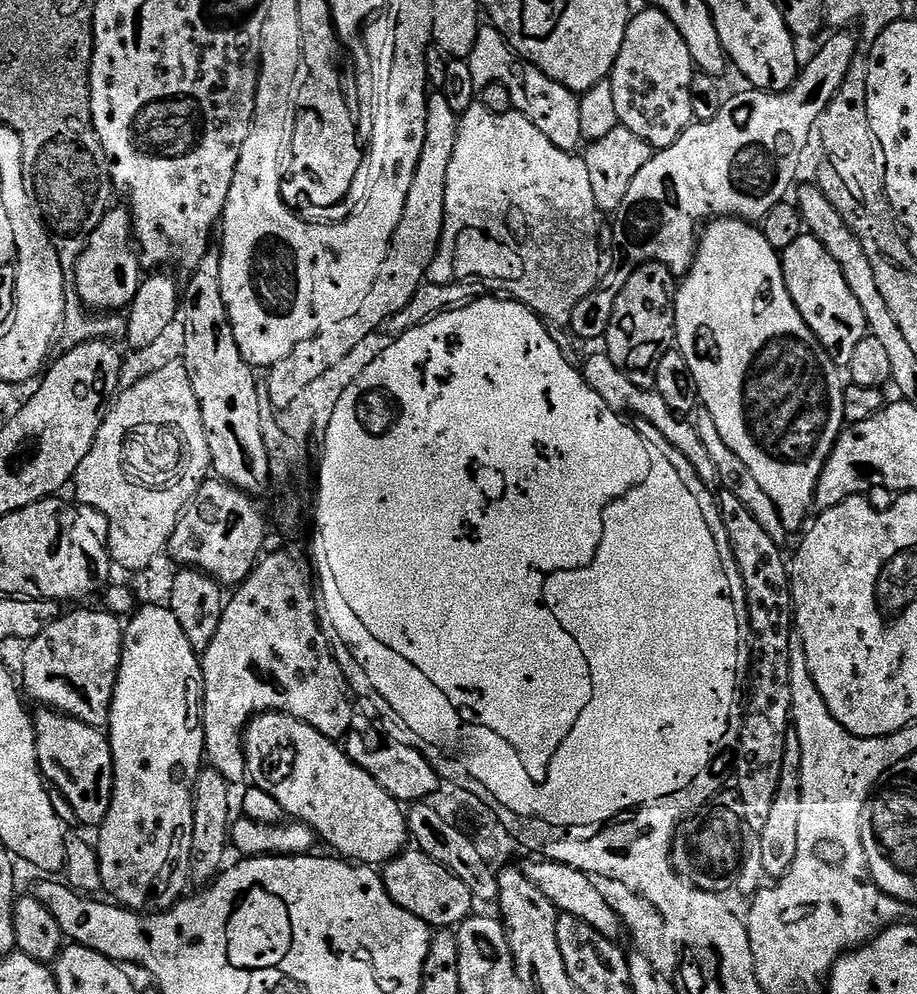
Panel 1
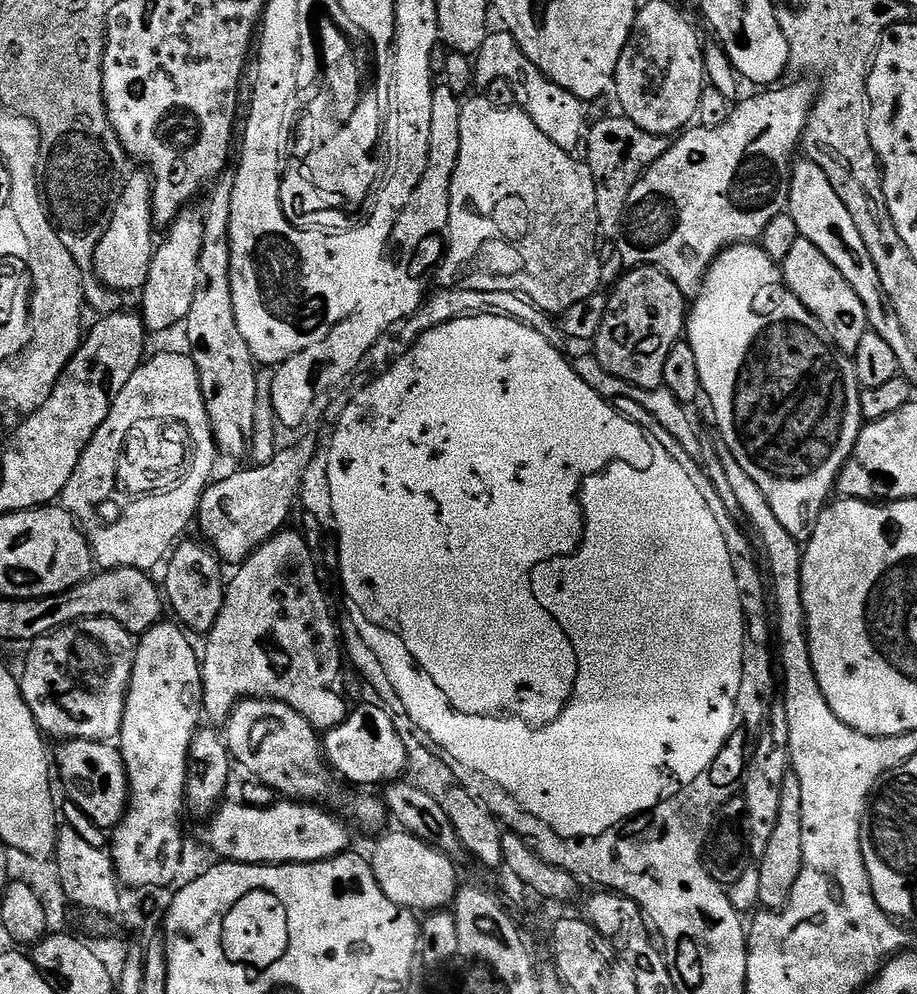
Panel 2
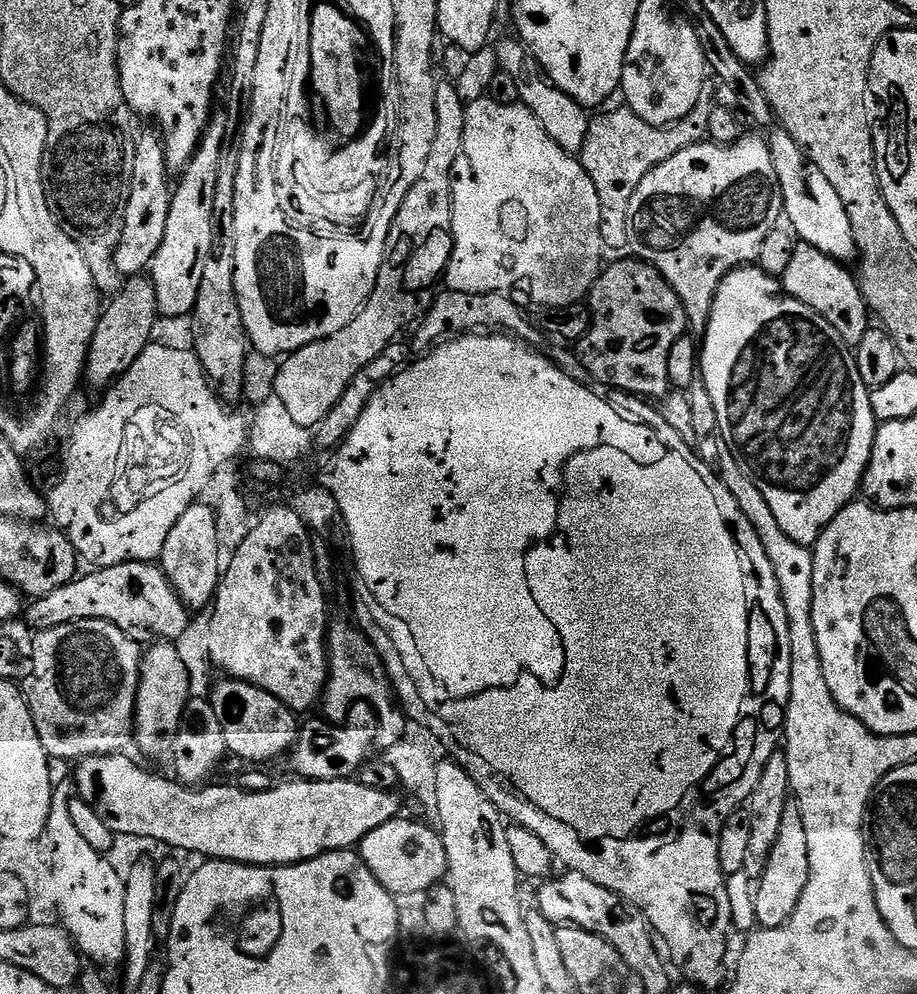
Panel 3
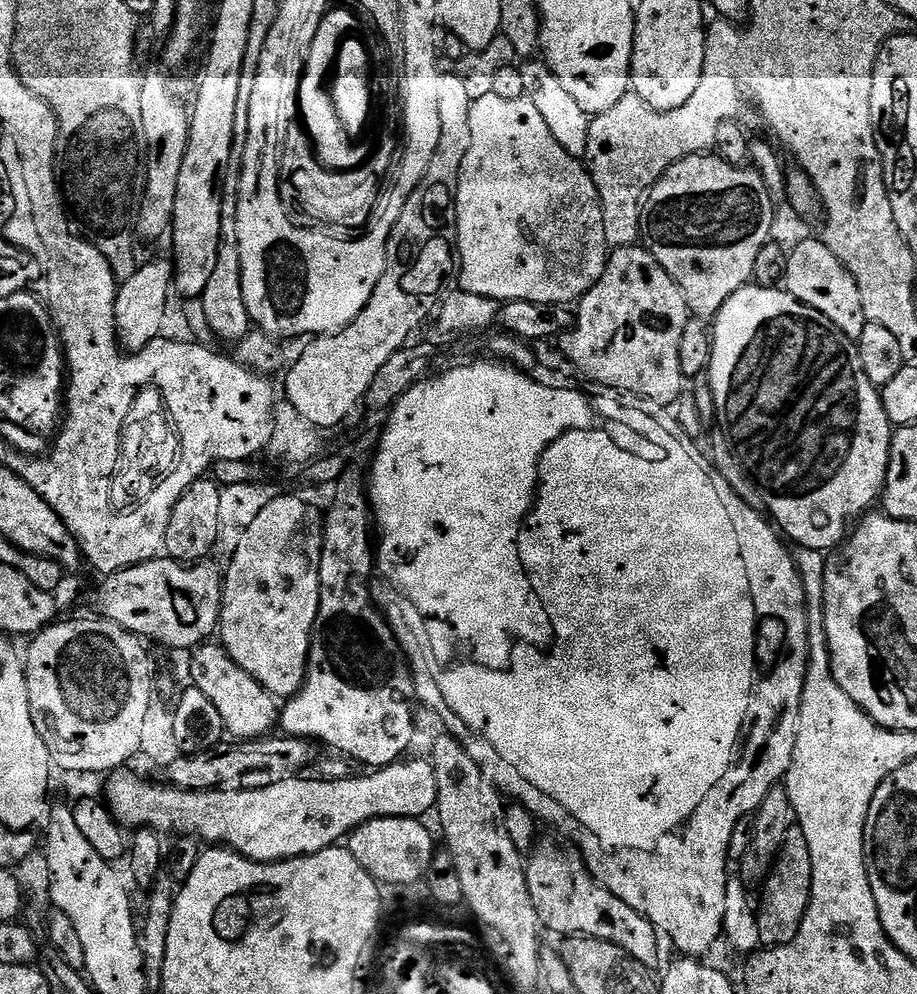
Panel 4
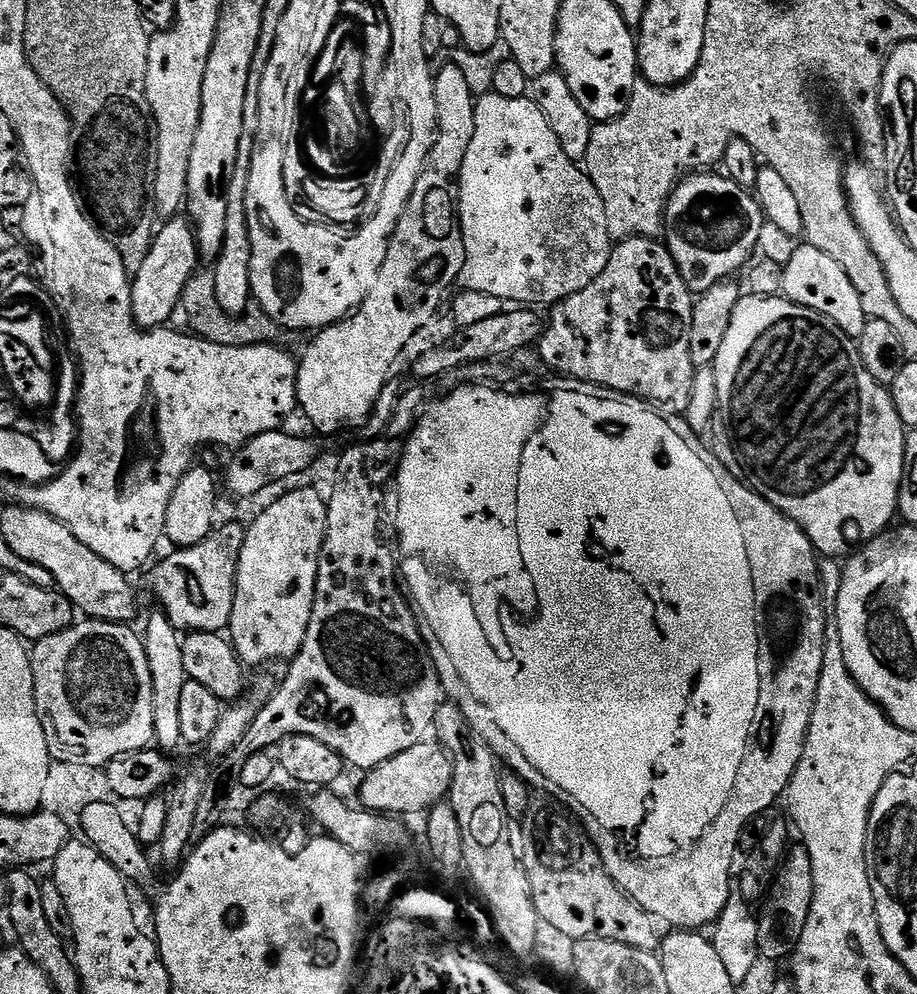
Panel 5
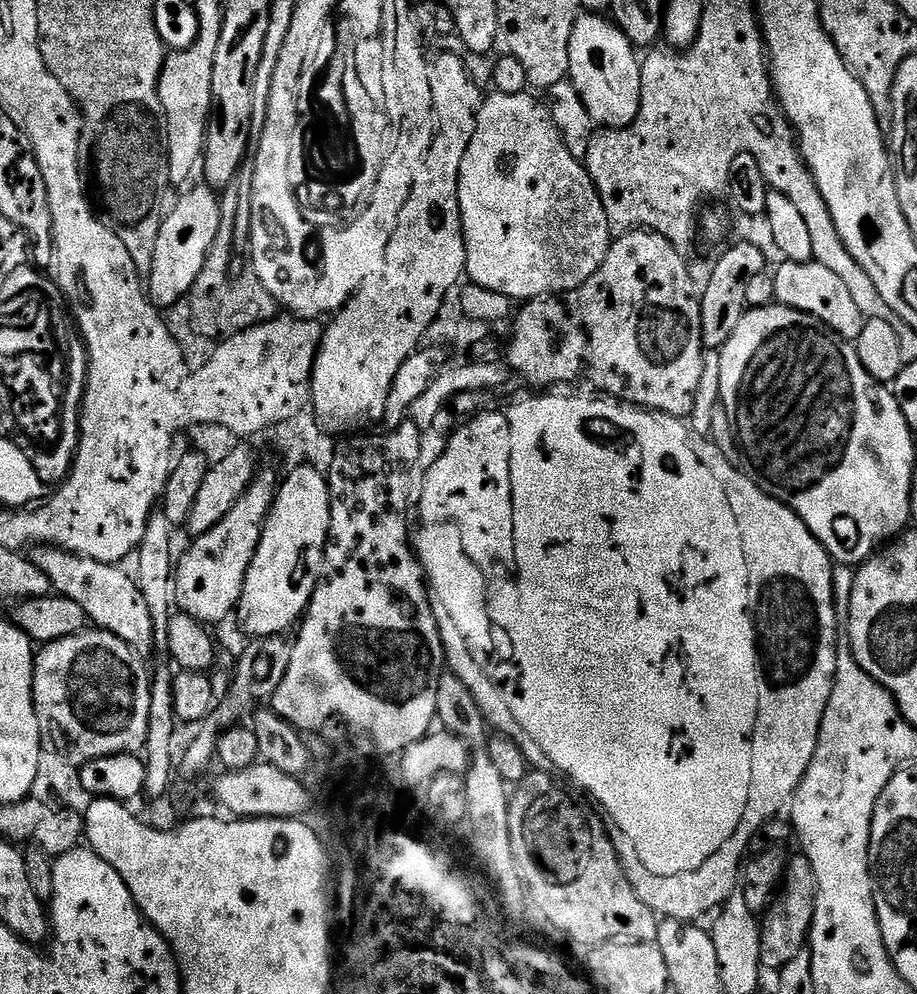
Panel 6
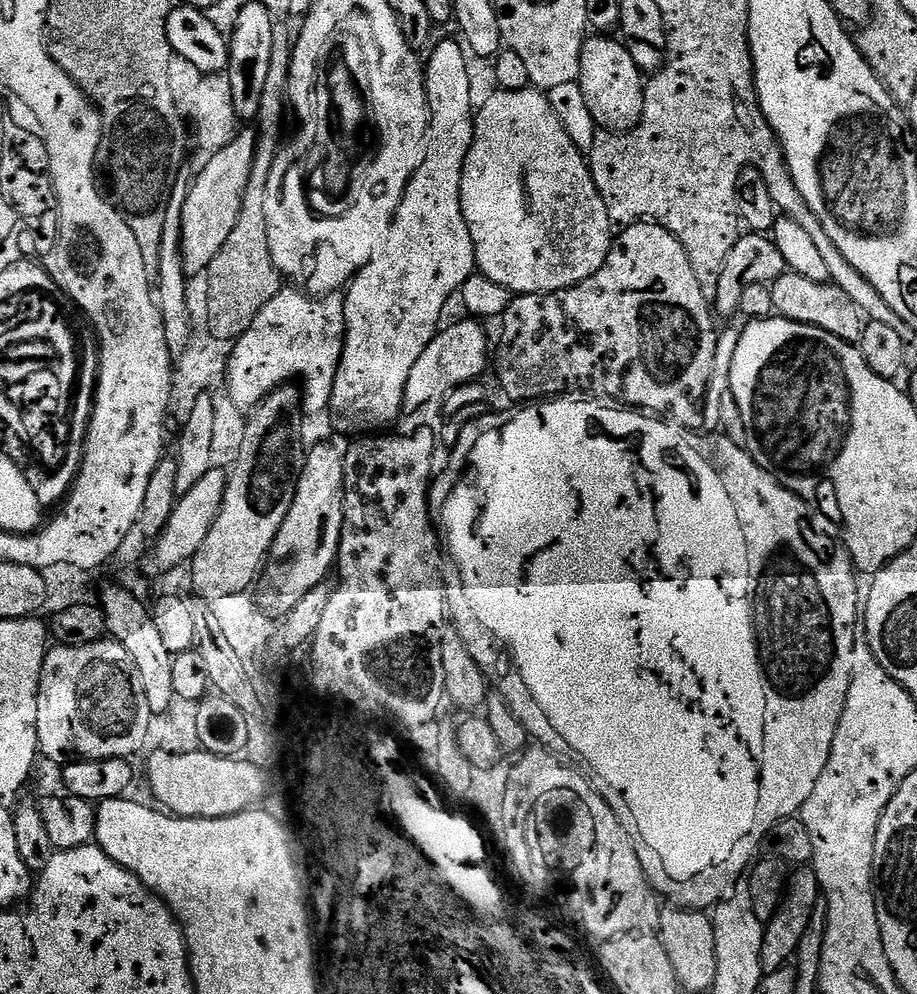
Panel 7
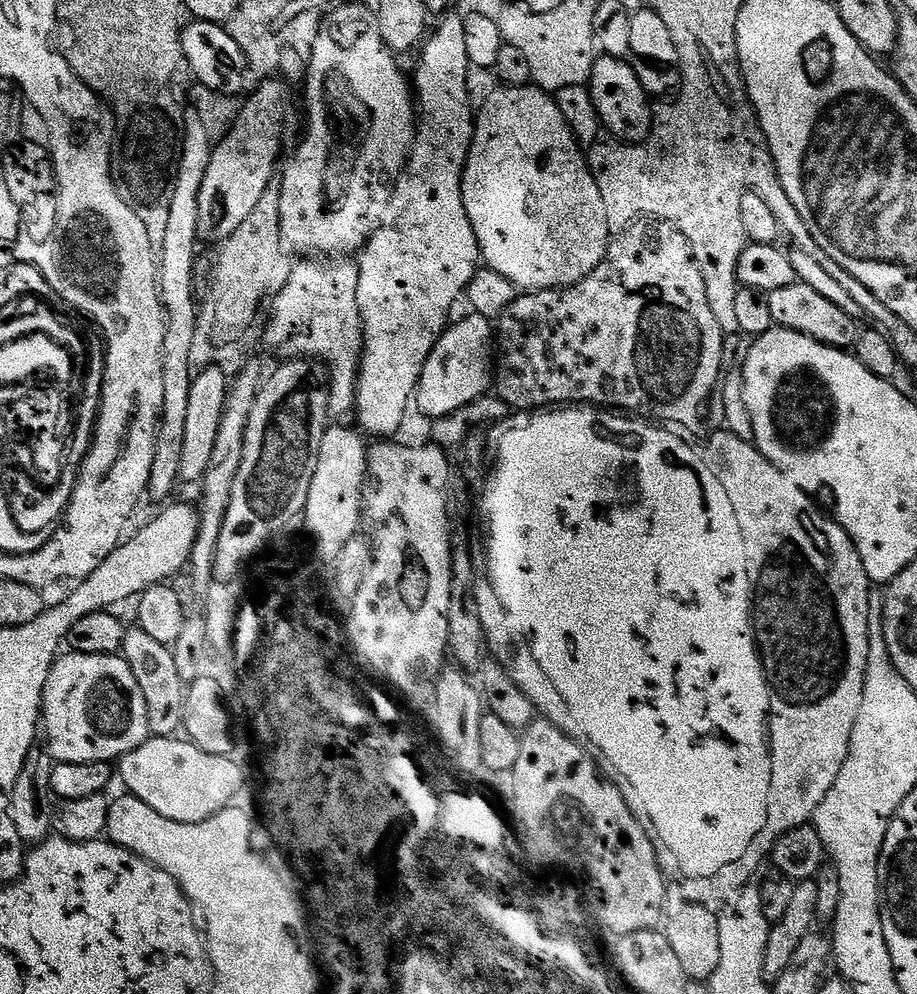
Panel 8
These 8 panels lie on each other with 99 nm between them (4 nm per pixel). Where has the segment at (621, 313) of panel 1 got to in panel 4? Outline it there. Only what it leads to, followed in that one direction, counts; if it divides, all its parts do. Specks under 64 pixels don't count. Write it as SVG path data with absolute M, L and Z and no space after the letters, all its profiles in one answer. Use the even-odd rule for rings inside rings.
M629 246L627 248L615 249L609 255L608 265L602 274L602 278L598 278L595 286L585 296L580 297L578 307L580 309L575 309L572 327L559 337L558 348L573 363L581 377L584 375L586 379L593 380L596 384L601 384L604 390L611 390L629 396L640 396L643 400L652 400L661 406L675 405L680 397L685 395L686 388L684 388L684 384L686 384L686 378L682 374L682 366L678 362L678 350L682 350L682 330L686 330L690 319L688 300L682 294L680 287L674 282L674 278L670 278L670 274L666 274L666 270L662 270L660 263L649 254L647 248L643 246Z

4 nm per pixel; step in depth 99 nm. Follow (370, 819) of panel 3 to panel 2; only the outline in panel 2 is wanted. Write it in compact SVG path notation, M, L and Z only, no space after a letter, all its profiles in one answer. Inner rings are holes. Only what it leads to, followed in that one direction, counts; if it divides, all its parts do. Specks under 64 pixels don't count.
M66 740L59 747L54 768L60 771L65 794L102 830L115 828L128 810L128 775L119 747L99 740ZM287 798L264 808L256 808L243 802L228 803L221 803L207 821L208 844L220 855L217 857L221 861L234 864L313 864L349 851L347 826L334 813L319 808L319 803L297 802Z

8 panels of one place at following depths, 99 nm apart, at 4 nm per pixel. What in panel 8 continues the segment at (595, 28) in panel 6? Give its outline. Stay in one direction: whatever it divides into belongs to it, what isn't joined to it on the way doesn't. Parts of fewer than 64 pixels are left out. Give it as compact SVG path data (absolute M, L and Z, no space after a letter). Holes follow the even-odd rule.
M601 55L592 67L590 81L592 101L600 115L601 125L608 128L613 137L630 144L638 144L648 139L654 123L653 105L648 105L650 96L645 92L642 82L635 73L633 65L627 59L616 59Z

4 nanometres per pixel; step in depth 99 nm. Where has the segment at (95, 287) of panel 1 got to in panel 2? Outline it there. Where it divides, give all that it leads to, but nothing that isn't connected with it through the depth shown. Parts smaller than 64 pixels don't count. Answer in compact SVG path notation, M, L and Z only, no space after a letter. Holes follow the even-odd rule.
M139 171L127 173L124 189L118 198L118 206L114 206L114 218L110 218L110 226L106 226L106 234L102 234L102 242L98 242L98 250L94 254L92 263L95 279L121 294L132 291L135 293L143 289L146 274L150 274L150 262L154 251L152 177L147 171Z

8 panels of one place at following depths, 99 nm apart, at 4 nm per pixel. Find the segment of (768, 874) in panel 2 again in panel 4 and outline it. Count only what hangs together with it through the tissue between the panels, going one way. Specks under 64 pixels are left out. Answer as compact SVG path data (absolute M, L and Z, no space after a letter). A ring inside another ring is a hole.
M794 826L791 830L786 834L786 842L782 842L782 850L776 856L776 865L772 867L772 872L769 874L768 879L764 881L762 885L762 891L764 893L761 894L760 900L758 896L758 907L756 908L756 921L758 922L758 938L760 939L761 945L765 949L769 948L777 948L778 946L784 946L789 944L790 942L794 942L794 938L796 937L796 932L802 926L802 918L806 914L806 910L810 906L810 898L812 897L812 863L810 862L810 846L806 846L806 838L802 834L802 830L799 826Z

